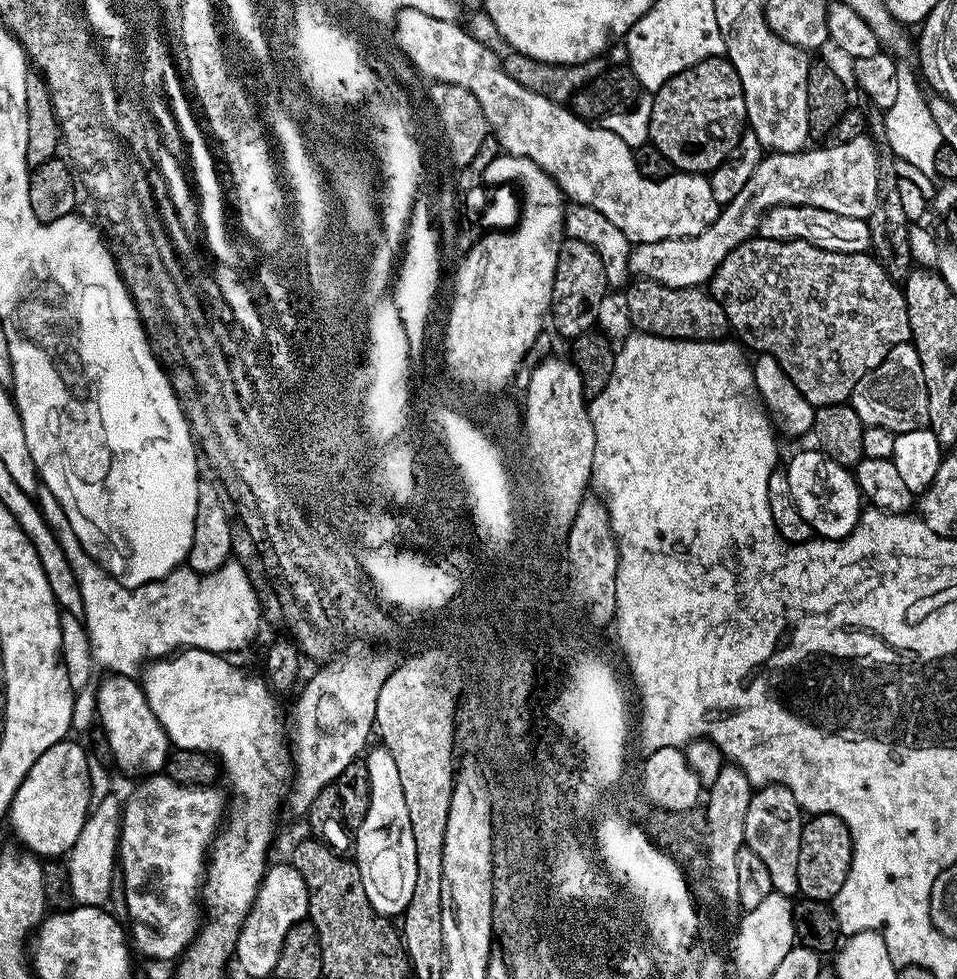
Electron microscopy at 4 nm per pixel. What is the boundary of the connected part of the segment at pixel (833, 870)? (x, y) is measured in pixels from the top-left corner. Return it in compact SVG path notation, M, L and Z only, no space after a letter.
M821 812L803 821L798 850L798 886L803 899L830 902L842 890L851 865L852 839L842 818Z

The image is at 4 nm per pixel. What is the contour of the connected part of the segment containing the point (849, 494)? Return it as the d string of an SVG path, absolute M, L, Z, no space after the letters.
M823 451L796 452L786 464L790 494L798 506L798 514L810 522L813 533L826 540L841 540L854 530L862 511L862 493L855 475L825 456Z

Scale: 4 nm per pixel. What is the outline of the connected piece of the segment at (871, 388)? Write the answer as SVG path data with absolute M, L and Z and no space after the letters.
M909 342L894 346L880 365L854 386L850 403L858 418L862 418L865 426L870 428L882 426L899 434L925 427L928 423L928 391L915 344Z

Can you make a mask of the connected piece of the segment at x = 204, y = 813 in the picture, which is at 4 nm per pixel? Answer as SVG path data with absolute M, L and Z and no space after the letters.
M163 774L141 779L137 784L140 785L129 794L128 800L126 796L123 801L118 853L118 872L122 880L124 876L124 908L132 919L130 940L137 953L140 951L152 960L175 961L183 957L200 930L202 881L212 841L226 816L226 796L219 792L219 787L182 786Z

